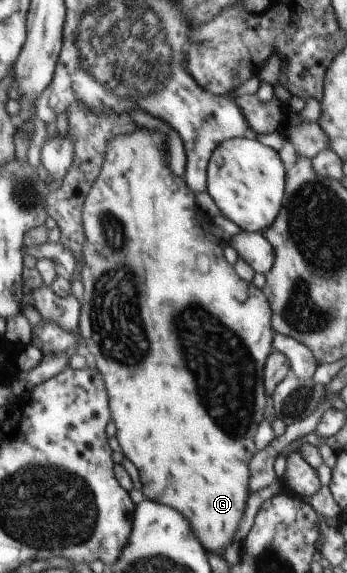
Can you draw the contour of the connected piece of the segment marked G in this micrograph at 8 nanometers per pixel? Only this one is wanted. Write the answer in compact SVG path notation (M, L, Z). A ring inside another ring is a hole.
M139 129L135 133L116 135L108 141L106 157L99 177L96 179L91 191L84 203L84 259L82 269L82 283L85 289L83 293L82 312L80 317L80 330L85 344L89 349L96 365L103 375L106 388L109 392L112 420L115 423L116 437L125 457L129 457L143 475L143 495L153 501L161 501L177 511L181 511L189 520L192 532L209 552L223 554L225 549L236 539L236 533L244 521L245 512L248 509L250 493L250 480L252 479L251 459L259 450L256 446L256 435L261 422L265 417L265 405L267 405L267 389L264 384L264 369L268 357L275 349L273 342L277 334L272 326L272 305L263 289L255 287L252 282L241 279L233 265L229 265L221 253L219 257L211 251L217 249L211 241L203 239L203 225L195 219L195 193L187 187L187 183L179 183L181 179L175 177L175 173L169 167L169 135L163 131L151 131L151 129ZM133 257L143 257L143 267L137 267L135 263L129 263ZM187 267L189 273L193 273L193 281L187 283Z

